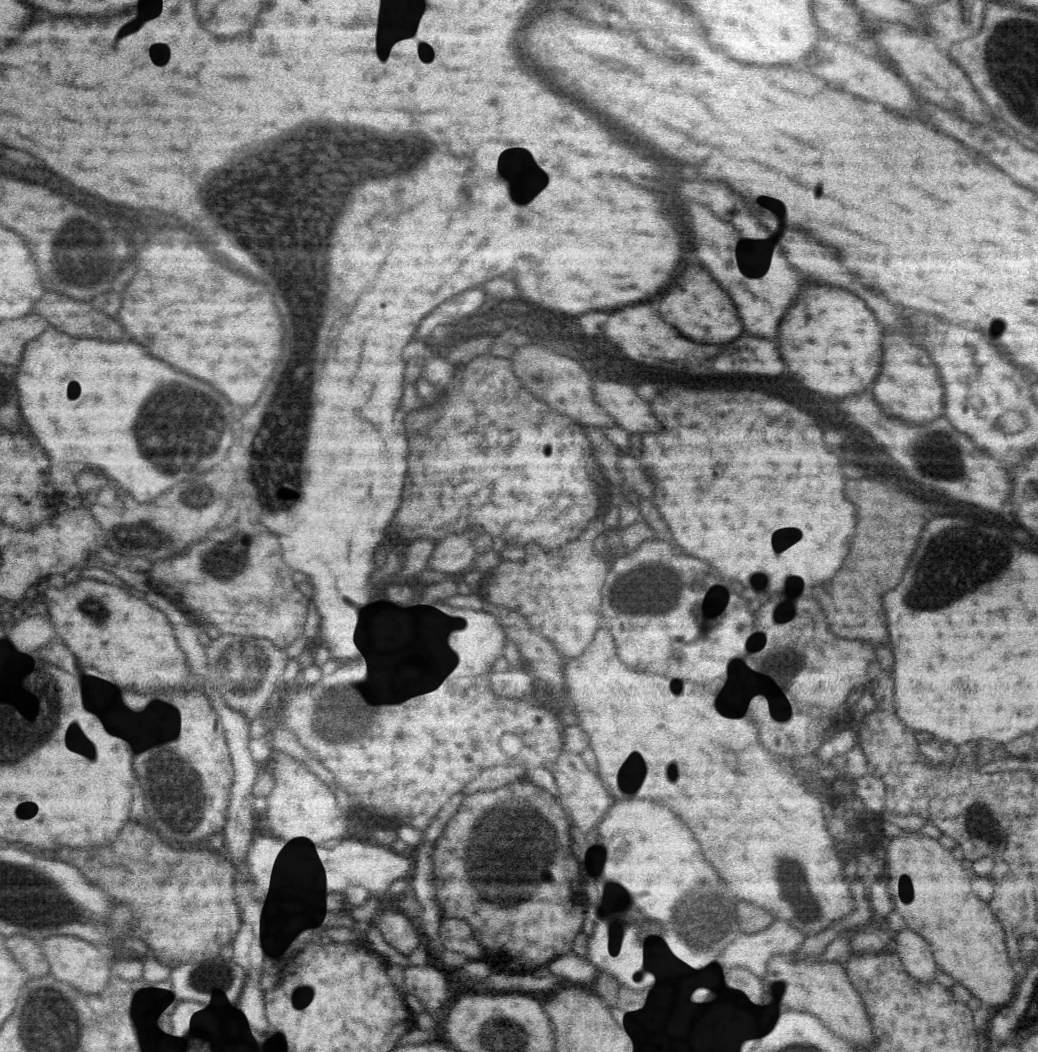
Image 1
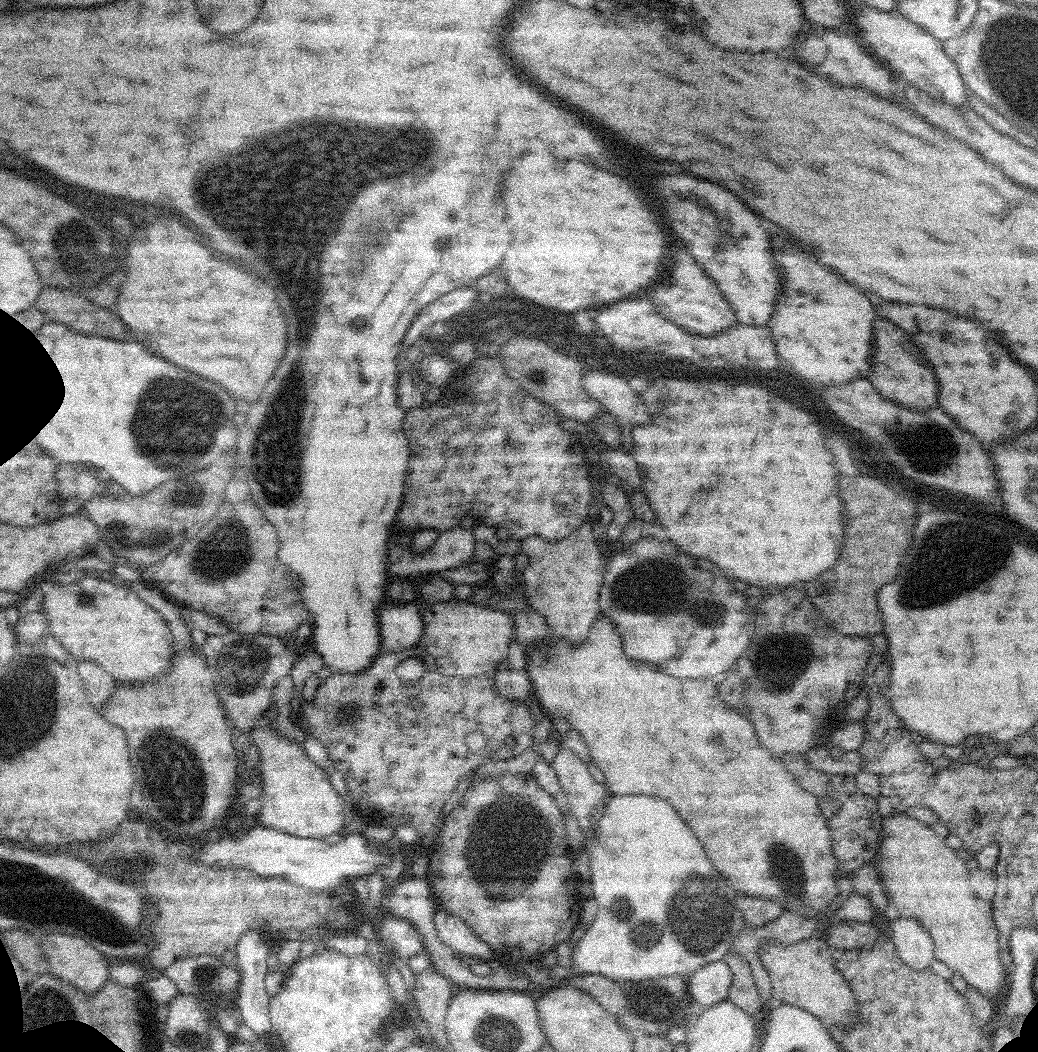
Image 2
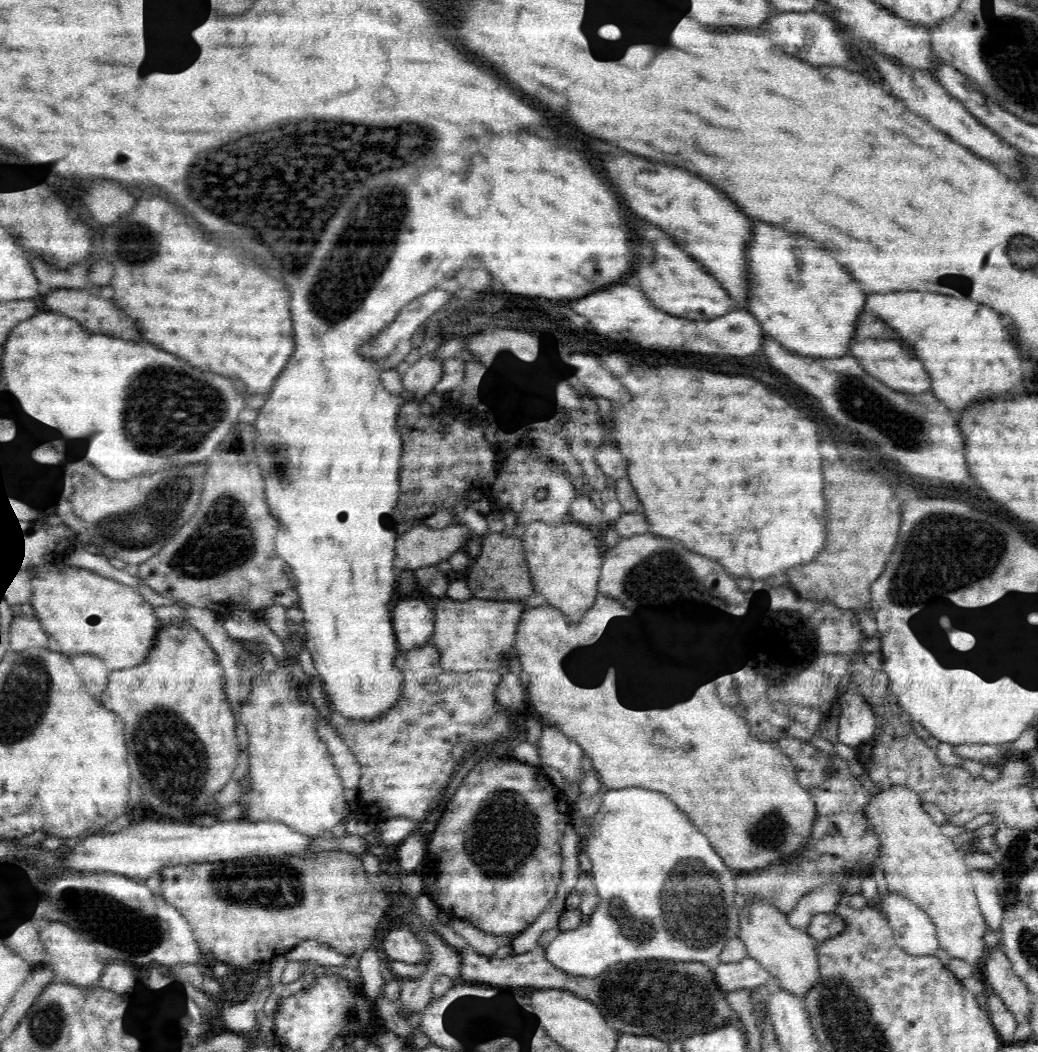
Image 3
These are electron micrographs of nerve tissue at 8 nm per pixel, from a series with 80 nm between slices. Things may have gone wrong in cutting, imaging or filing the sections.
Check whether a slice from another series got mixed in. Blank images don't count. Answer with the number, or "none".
none

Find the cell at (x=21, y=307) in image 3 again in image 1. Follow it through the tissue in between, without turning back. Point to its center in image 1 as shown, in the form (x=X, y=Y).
(x=4, y=340)

